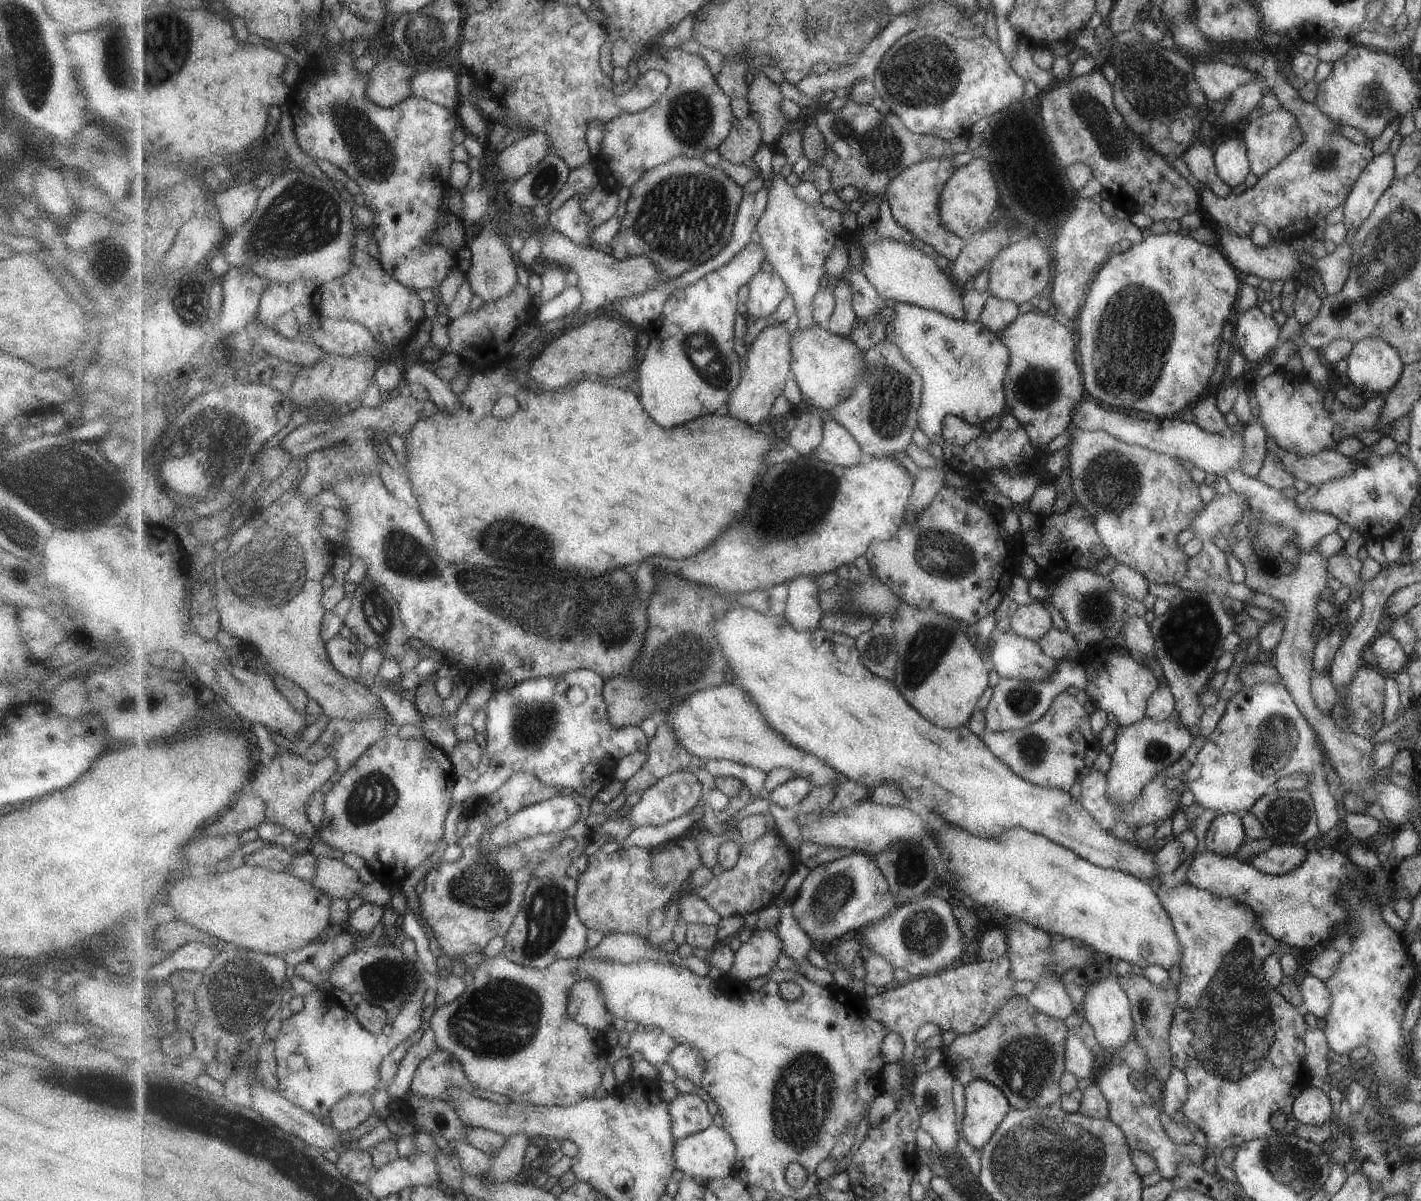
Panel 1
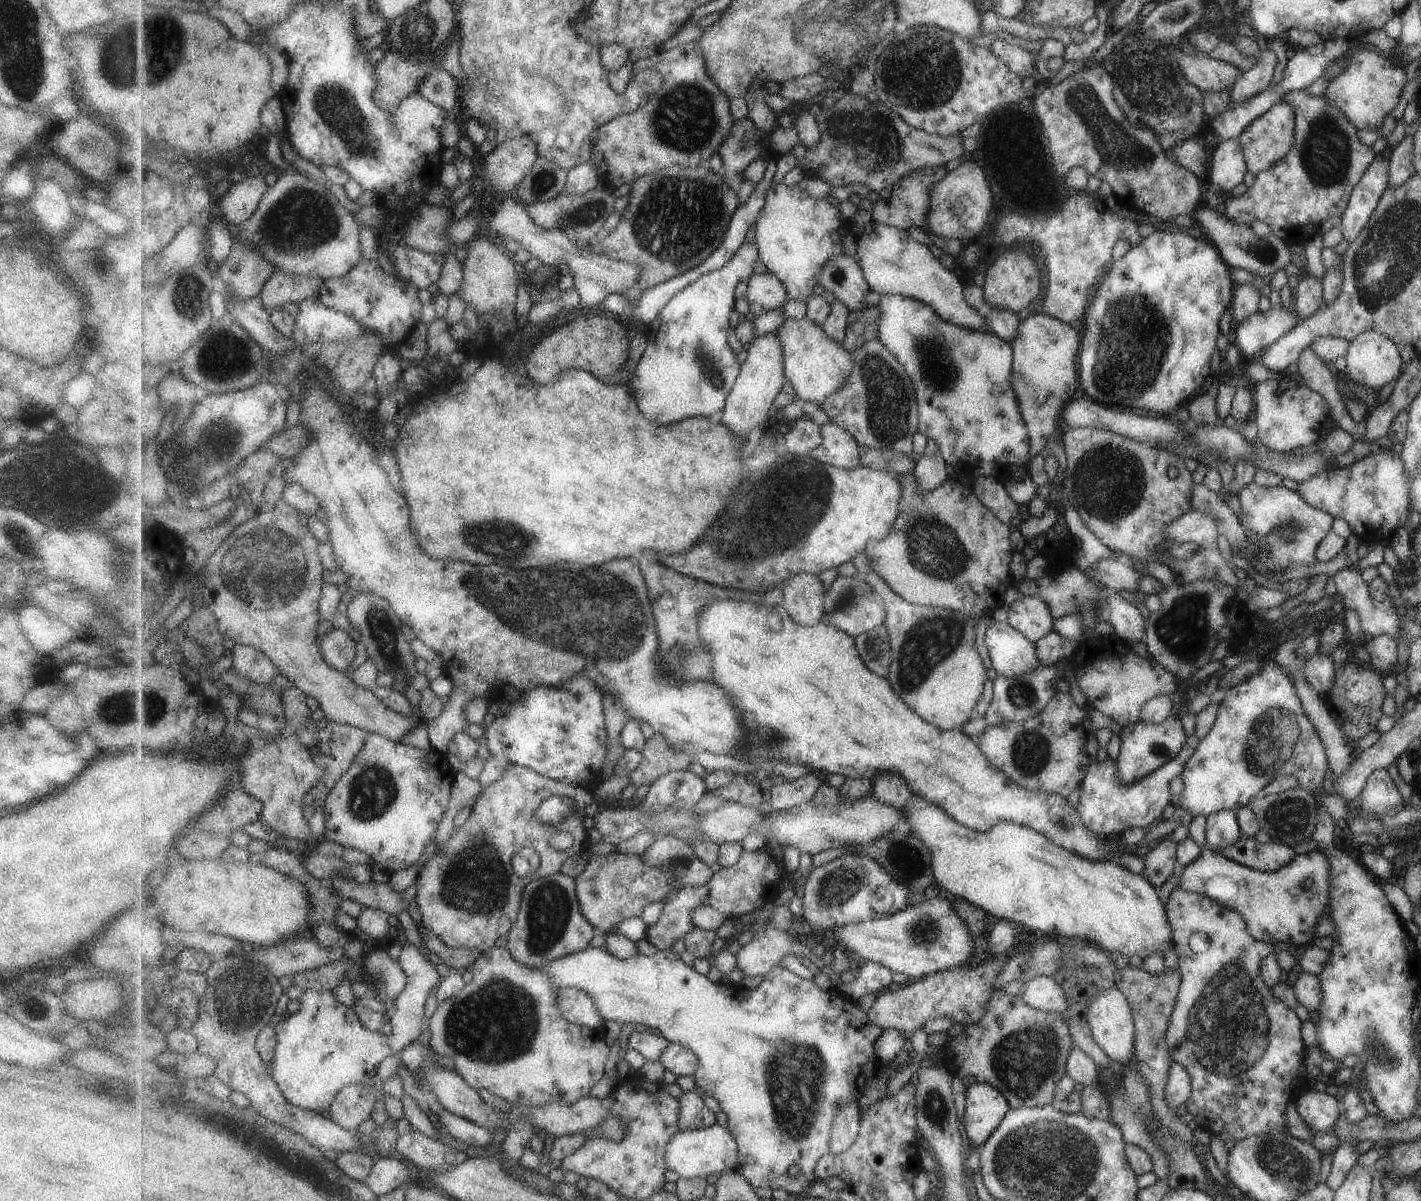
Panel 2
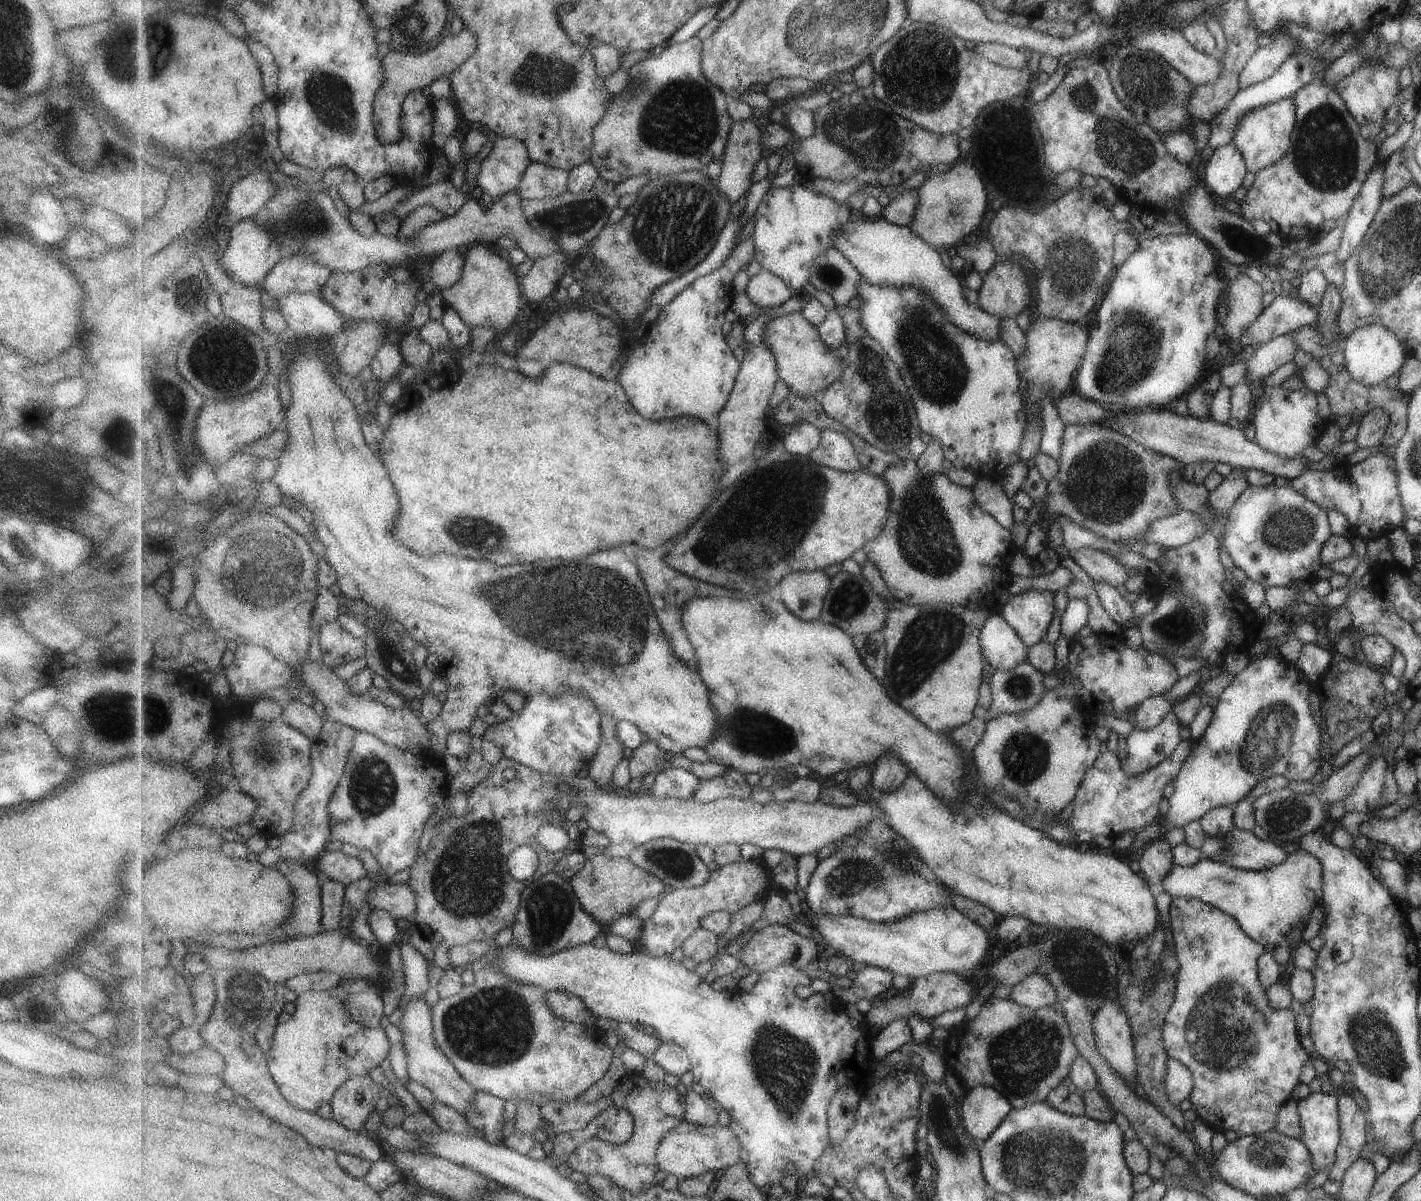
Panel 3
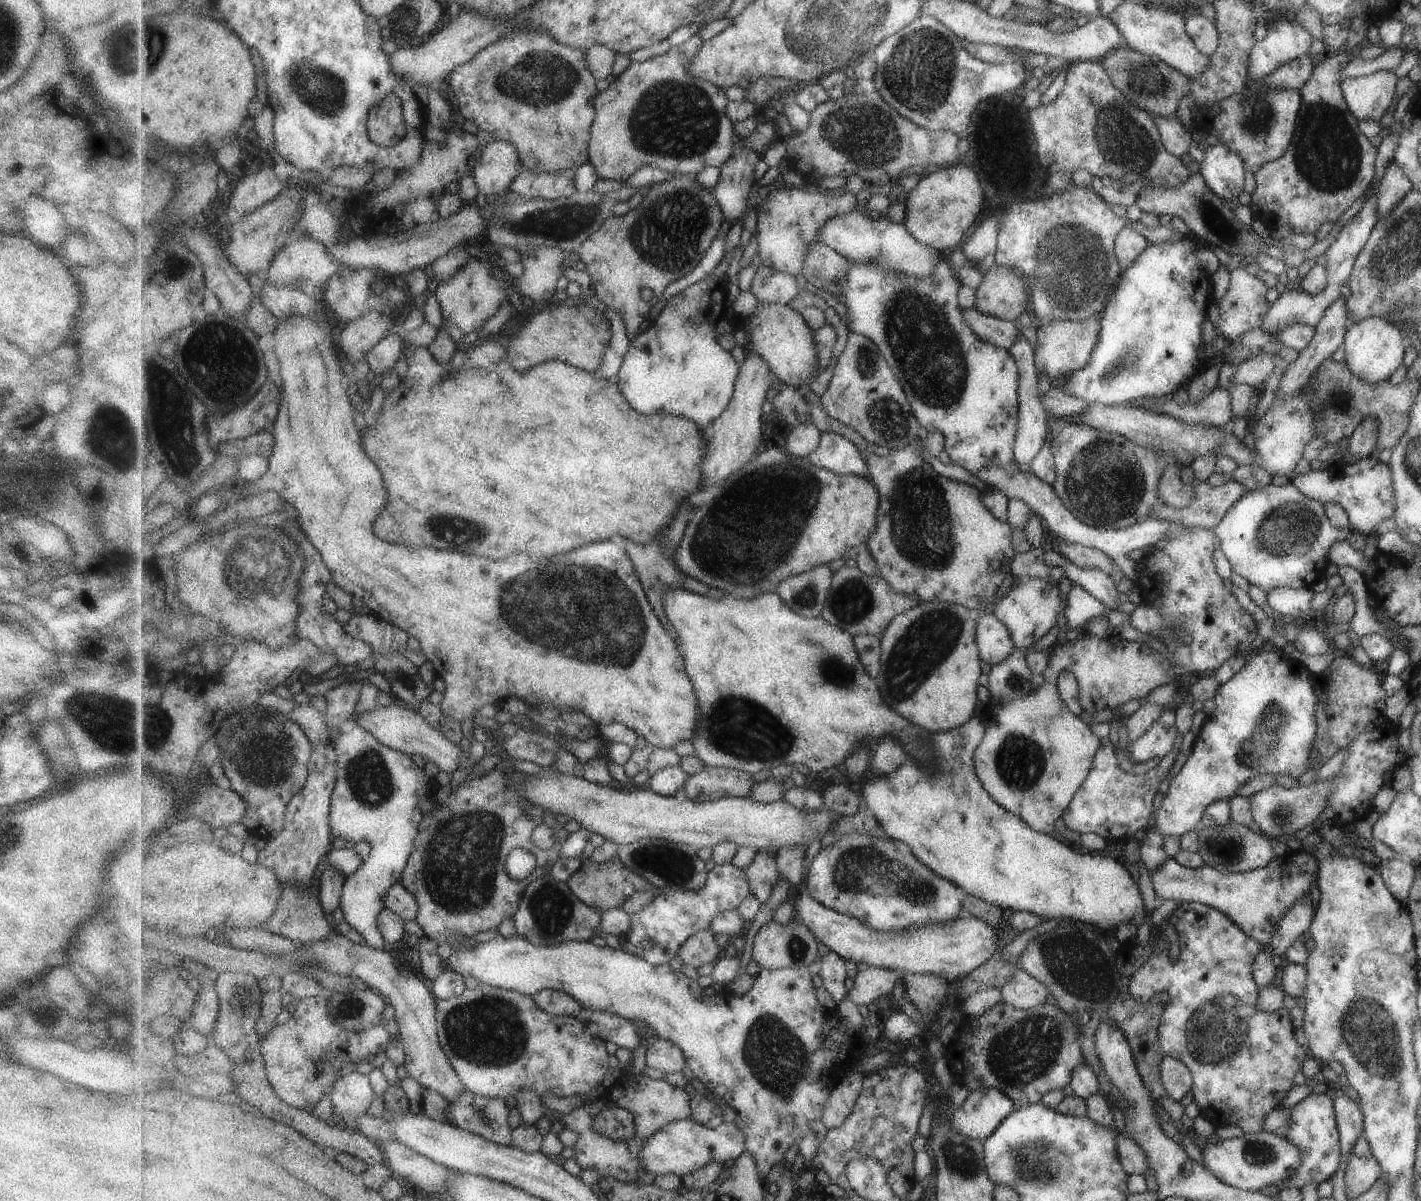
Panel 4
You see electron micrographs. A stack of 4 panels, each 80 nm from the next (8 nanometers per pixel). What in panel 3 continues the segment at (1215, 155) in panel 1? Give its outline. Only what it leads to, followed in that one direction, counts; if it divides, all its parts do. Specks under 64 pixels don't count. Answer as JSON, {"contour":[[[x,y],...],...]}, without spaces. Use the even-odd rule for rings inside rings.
{"contour":[[[1230,142],[1216,146],[1203,165],[1203,184],[1214,198],[1229,199],[1242,186],[1246,169],[1242,157]]]}

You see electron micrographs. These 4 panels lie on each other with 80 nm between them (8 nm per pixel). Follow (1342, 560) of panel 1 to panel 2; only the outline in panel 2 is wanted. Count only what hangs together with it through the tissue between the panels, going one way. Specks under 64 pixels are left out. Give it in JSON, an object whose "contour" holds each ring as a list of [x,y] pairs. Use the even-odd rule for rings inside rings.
{"contour":[[[1343,568],[1332,576],[1335,590],[1341,597],[1340,606],[1357,614],[1359,628],[1367,637],[1385,635],[1398,642],[1400,620],[1389,597],[1373,602],[1368,584],[1361,579],[1356,568]]]}

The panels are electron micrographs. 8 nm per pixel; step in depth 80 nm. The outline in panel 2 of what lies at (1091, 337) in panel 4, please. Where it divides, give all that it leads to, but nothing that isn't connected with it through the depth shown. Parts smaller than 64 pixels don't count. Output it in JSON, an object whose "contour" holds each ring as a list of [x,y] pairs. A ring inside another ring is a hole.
{"contour":[[[1033,314],[1019,324],[1019,334],[1013,340],[1013,388],[1021,406],[1021,416],[1028,425],[1032,457],[1045,446],[1047,434],[1055,432],[1063,404],[1071,400],[1077,388],[1079,372],[1075,370],[1075,352],[1080,350],[1075,328],[1045,314]]]}

